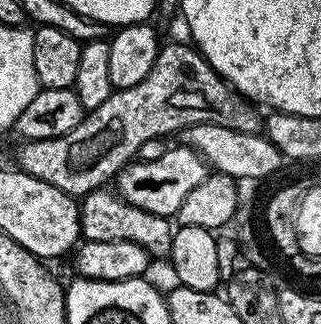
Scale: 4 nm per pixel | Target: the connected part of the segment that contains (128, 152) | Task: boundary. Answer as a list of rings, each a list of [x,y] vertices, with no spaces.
[[[164,42],[157,53],[157,61],[153,61],[153,69],[149,69],[145,81],[124,91],[112,90],[109,101],[105,101],[105,105],[97,105],[97,109],[86,112],[77,129],[56,139],[26,140],[19,151],[18,170],[29,173],[41,181],[49,181],[49,185],[61,189],[66,195],[82,197],[110,184],[107,182],[110,179],[112,182],[118,176],[119,170],[138,156],[141,145],[156,137],[167,137],[170,131],[179,133],[189,125],[208,123],[221,125],[224,129],[237,129],[237,133],[260,134],[265,127],[264,116],[259,116],[260,108],[247,96],[235,90],[227,80],[222,79],[207,64],[198,49],[184,43]]]

